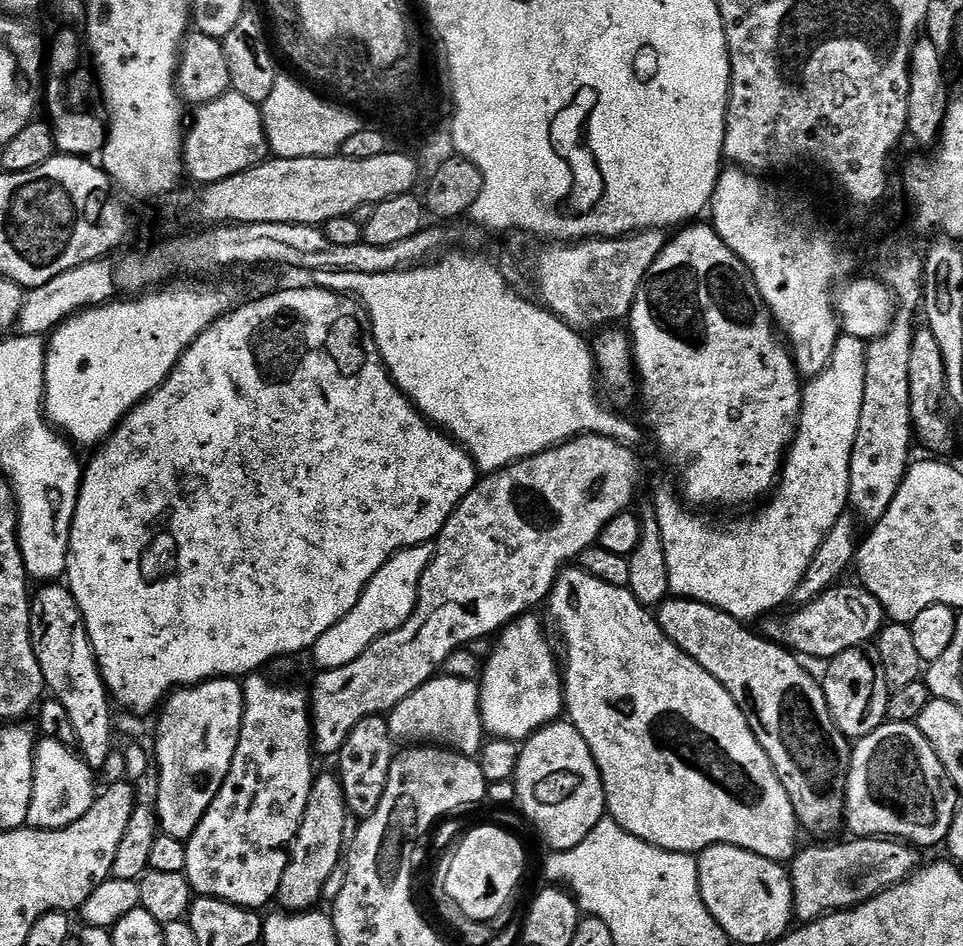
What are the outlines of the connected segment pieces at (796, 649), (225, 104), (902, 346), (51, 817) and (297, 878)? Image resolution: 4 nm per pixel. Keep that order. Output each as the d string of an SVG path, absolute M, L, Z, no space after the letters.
M834 586L819 595L789 620L770 625L766 629L767 635L801 657L817 656L818 659L824 660L823 662L831 661L846 650L875 641L886 627L883 605L874 594L870 594L862 586L840 587Z
M234 90L228 91L222 98L218 98L210 104L203 105L199 109L196 121L191 121L186 132L184 142L184 167L189 177L193 176L200 186L218 183L220 180L228 179L238 175L250 168L255 168L266 156L266 141L264 133L261 109L252 101Z
M904 314L897 315L896 321L892 323L892 328L884 336L871 341L866 348L866 394L862 404L862 418L860 419L860 430L856 439L855 450L852 452L852 477L850 478L850 490L848 498L850 501L851 511L856 511L864 520L873 520L879 522L883 520L884 515L888 512L890 502L894 502L896 491L899 490L900 484L904 481L904 475L908 472L908 466L913 459L912 456L912 440L914 444L914 429L912 427L912 382L910 380L910 360L912 358L912 337L914 335L914 327L912 328L912 320Z
M57 738L44 740L35 747L36 770L32 775L32 805L28 824L34 828L65 828L83 819L95 807L98 793L94 769L83 755L76 756L69 745Z
M343 786L336 788L313 789L312 800L308 804L308 812L304 815L303 825L299 830L299 838L293 848L291 863L283 874L282 886L279 887L277 903L284 910L309 911L317 904L324 886L339 862L344 840L350 824L348 807L357 803L351 792L346 792Z

